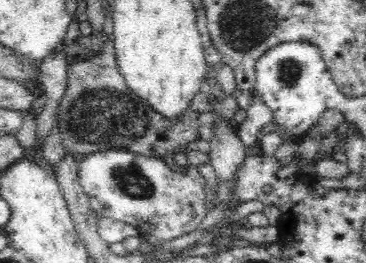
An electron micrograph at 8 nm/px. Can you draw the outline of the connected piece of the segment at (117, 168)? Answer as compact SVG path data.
M111 149L86 155L80 161L78 180L99 218L113 218L147 229L158 240L169 241L197 230L207 215L205 179L198 167L187 165L186 169L185 173L177 173L161 159Z

